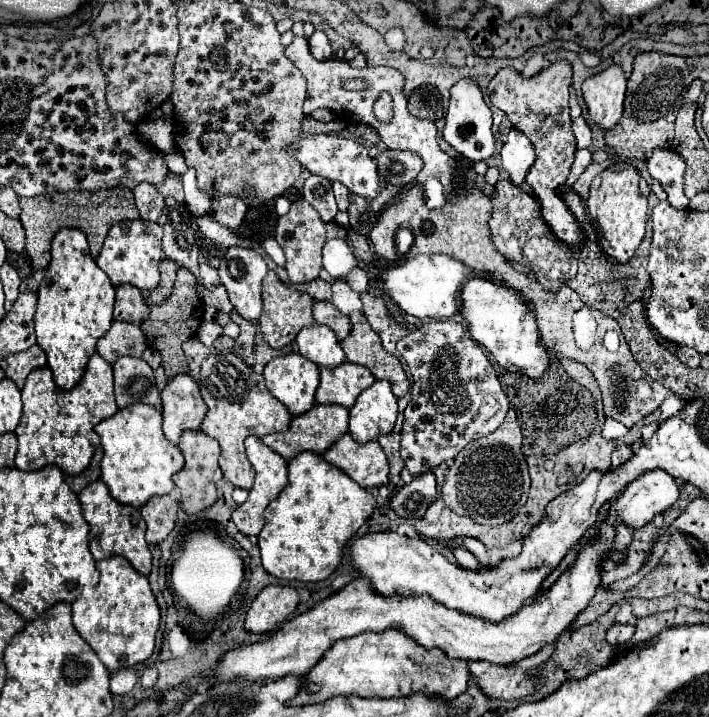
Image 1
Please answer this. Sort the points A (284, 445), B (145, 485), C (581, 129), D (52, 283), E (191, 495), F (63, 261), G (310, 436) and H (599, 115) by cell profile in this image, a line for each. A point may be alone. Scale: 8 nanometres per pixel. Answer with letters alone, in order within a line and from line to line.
A G
B
C
D F
E
H

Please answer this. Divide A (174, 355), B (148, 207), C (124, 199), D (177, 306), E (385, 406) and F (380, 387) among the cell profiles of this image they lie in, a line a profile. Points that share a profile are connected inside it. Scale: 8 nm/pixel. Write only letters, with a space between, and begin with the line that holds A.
A D
B
C
E F

